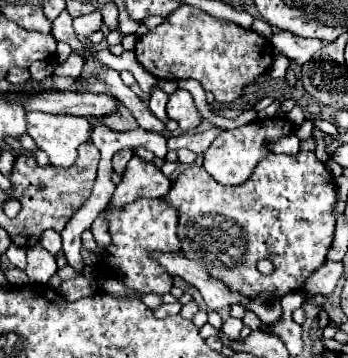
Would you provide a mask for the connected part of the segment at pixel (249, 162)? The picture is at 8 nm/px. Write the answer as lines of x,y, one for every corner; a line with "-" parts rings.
267,118
265,122
251,122
247,126
239,126
233,130
223,130
213,144
203,154
203,168
221,184
241,184
247,182
261,158
269,156
269,144
277,142
283,136
289,136
293,132
293,126
285,118

